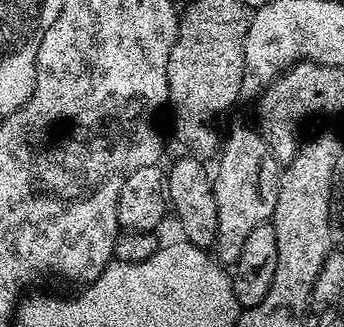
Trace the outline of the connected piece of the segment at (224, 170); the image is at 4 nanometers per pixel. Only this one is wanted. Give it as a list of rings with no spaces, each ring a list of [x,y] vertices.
[[[255,127],[236,128],[225,140],[223,137],[222,151],[216,162],[216,172],[214,168],[214,175],[211,177],[214,202],[218,206],[218,234],[214,256],[221,265],[232,266],[242,252],[242,245],[250,235],[250,230],[271,221],[282,168],[281,165],[276,165],[276,153],[260,137]]]

